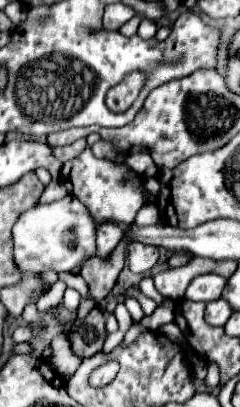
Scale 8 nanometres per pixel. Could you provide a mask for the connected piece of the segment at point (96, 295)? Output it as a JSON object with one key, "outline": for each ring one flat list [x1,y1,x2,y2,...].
{"outline":[[122,239,119,242,119,246,117,246,117,250,113,252,113,256,109,260,101,260,101,258,97,258,97,260,89,258,87,260,87,264,81,270,81,276,89,284,91,300,83,300,79,304,79,314,77,314,79,318,85,316,85,312,93,310,93,304,101,302,111,292,111,288,117,282,119,272,125,266,125,250,127,250,128,245,129,243]]}

